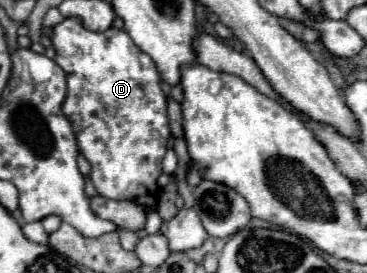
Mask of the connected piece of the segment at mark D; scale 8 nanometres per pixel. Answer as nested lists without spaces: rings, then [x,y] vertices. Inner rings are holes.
[[[66,18],[54,26],[52,42],[56,50],[54,60],[66,72],[70,86],[62,110],[72,120],[80,150],[92,166],[90,178],[98,194],[112,200],[136,202],[148,212],[156,210],[160,196],[156,180],[162,174],[162,158],[170,140],[170,124],[166,114],[166,96],[160,88],[154,60],[132,42],[126,30],[108,28],[104,32],[90,32],[78,18]]]

